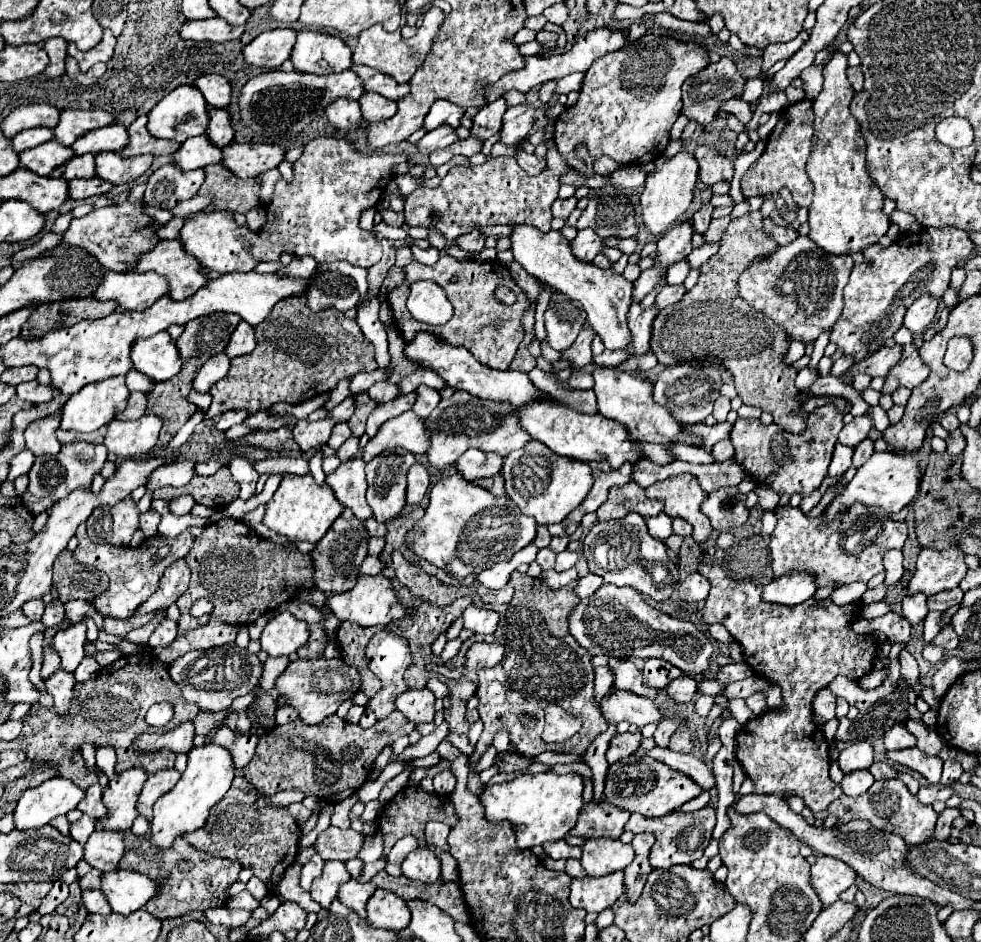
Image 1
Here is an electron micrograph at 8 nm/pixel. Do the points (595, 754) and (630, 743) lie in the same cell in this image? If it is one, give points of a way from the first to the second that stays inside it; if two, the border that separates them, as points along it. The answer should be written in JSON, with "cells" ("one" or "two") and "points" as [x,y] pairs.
{"cells":"two","points":[[610,764],[607,761],[607,749],[609,749],[609,743],[611,743],[611,739],[613,739],[613,737],[615,737],[615,735],[618,734]]}

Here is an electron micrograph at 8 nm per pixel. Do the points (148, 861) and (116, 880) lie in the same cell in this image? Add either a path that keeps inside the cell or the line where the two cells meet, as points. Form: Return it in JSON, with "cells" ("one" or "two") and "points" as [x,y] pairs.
{"cells":"two","points":[[118,868],[146,875],[158,886],[158,893],[144,908]]}

